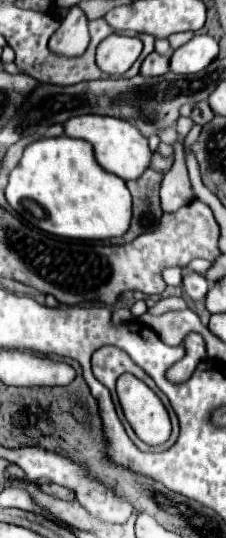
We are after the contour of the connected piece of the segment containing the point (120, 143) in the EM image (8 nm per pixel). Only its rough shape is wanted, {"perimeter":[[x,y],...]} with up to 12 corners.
{"perimeter":[[76,116],[68,138],[92,144],[98,164],[136,180],[150,164],[148,140],[126,120]]}

